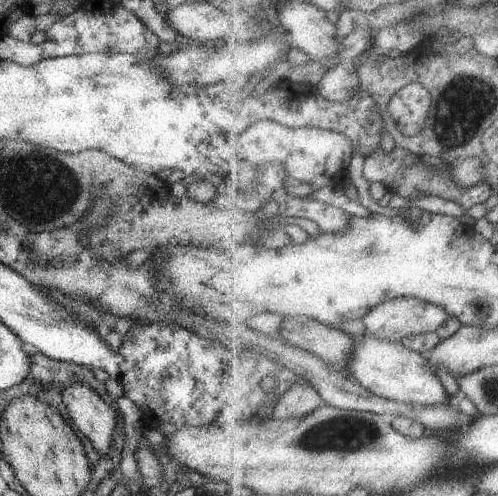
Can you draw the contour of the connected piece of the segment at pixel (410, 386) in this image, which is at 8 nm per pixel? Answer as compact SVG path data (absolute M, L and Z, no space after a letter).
M368 332L364 335L354 336L354 338L357 338L356 350L353 352L353 361L349 362L349 371L372 392L395 401L412 403L414 405L441 405L455 401L448 395L446 386L442 384L440 377L436 375L433 368L429 365L428 355L410 350L401 341L387 341Z

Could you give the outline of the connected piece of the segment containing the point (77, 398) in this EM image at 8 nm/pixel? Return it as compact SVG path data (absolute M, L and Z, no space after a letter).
M74 383L62 389L62 400L72 424L92 442L100 454L108 454L116 428L116 412L87 384Z

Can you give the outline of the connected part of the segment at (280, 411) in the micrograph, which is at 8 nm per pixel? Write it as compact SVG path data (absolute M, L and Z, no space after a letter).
M310 382L296 383L278 400L275 416L278 419L306 416L316 412L329 402L322 393Z

